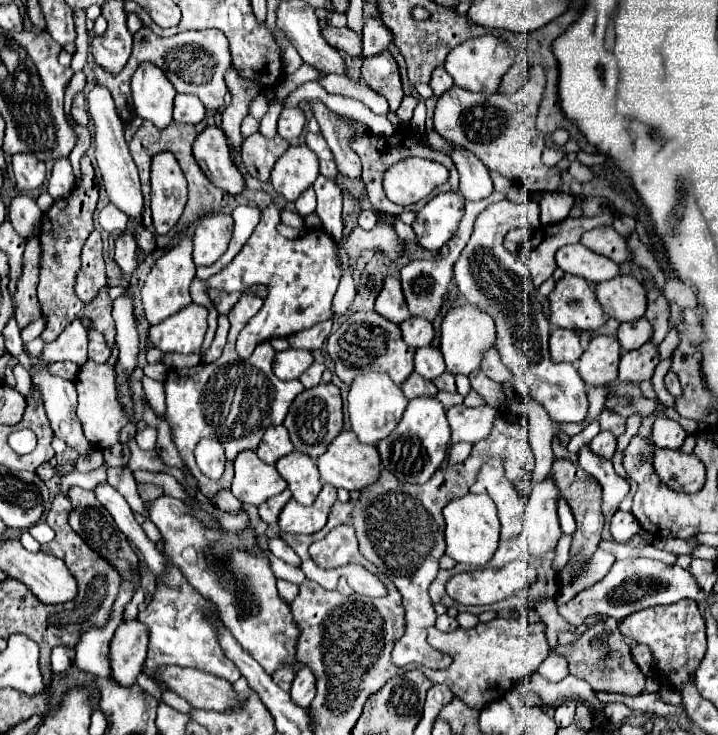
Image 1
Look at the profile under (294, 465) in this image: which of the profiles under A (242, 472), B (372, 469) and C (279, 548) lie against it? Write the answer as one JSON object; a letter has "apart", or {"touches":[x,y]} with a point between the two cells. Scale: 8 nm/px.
{"A":{"touches":[281,475]},"B":{"touches":[319,472]},"C":"apart"}

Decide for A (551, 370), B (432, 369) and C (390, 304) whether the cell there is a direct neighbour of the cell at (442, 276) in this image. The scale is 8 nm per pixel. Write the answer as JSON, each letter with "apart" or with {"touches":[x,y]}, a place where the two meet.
{"A":{"touches":[470,236]},"B":"apart","C":{"touches":[404,297]}}

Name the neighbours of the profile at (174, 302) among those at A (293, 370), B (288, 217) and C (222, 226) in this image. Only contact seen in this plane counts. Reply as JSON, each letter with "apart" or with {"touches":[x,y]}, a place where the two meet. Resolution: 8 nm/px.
{"A":"apart","B":"apart","C":{"touches":[192,253]}}

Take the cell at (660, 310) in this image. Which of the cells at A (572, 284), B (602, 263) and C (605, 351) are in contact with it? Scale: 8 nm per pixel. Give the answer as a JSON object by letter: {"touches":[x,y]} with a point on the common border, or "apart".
{"A":"apart","B":"apart","C":"apart"}

